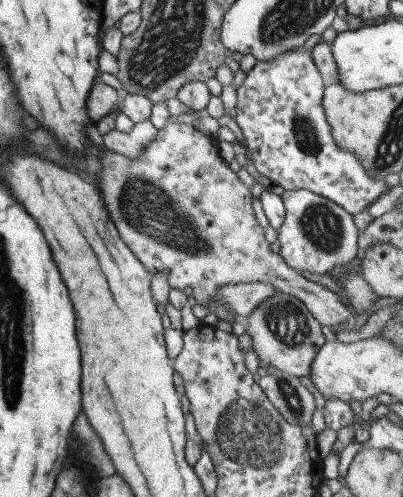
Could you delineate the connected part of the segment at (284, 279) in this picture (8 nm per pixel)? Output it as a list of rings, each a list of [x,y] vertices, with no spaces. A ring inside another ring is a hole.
[[[167,122],[161,129],[157,129],[155,138],[144,148],[137,159],[128,159],[123,155],[107,152],[99,154],[95,160],[95,150],[89,146],[87,158],[73,158],[65,150],[55,146],[53,138],[45,130],[33,130],[25,134],[29,144],[27,152],[35,154],[45,162],[55,162],[57,166],[73,166],[77,170],[85,170],[97,176],[101,186],[103,204],[113,220],[119,236],[123,238],[125,246],[137,256],[143,268],[149,274],[159,273],[167,277],[171,289],[189,288],[189,294],[197,303],[206,306],[214,313],[218,320],[231,324],[236,318],[214,298],[215,291],[223,285],[235,283],[265,283],[271,285],[275,291],[298,298],[310,310],[310,313],[322,326],[334,328],[336,324],[345,323],[353,314],[341,303],[338,296],[326,287],[300,276],[289,268],[283,259],[269,250],[269,243],[265,241],[264,230],[255,221],[251,210],[252,197],[247,187],[241,183],[237,175],[231,171],[229,165],[219,157],[215,139],[205,136],[193,125]]]

